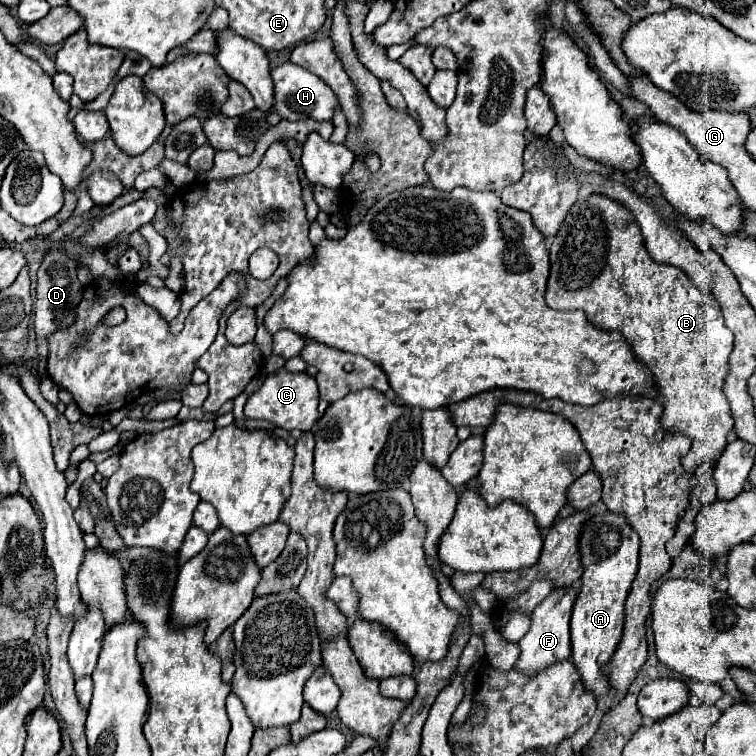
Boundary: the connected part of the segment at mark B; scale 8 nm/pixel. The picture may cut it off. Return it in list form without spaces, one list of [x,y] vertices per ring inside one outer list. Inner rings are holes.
[[[592,194],[580,198],[572,206],[560,226],[560,232],[552,238],[550,278],[544,298],[548,306],[556,310],[582,310],[586,312],[588,322],[598,330],[618,332],[626,338],[634,356],[650,370],[654,388],[664,398],[660,428],[674,434],[680,432],[692,440],[688,454],[682,456],[682,468],[686,472],[694,472],[700,464],[708,462],[710,470],[714,470],[718,456],[728,444],[726,434],[734,426],[730,406],[722,394],[724,378],[728,374],[726,360],[732,352],[732,332],[724,326],[714,294],[694,288],[686,272],[680,268],[654,262],[644,248],[640,226],[632,212],[610,198]]]

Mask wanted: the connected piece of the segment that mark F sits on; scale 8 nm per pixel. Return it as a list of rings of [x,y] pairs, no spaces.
[[[560,588],[552,590],[548,598],[544,598],[532,612],[532,626],[528,634],[518,642],[520,646],[520,656],[514,664],[516,670],[520,670],[526,676],[536,676],[540,670],[546,670],[548,666],[568,660],[570,658],[570,614],[572,614],[572,604],[576,600],[574,588]]]

